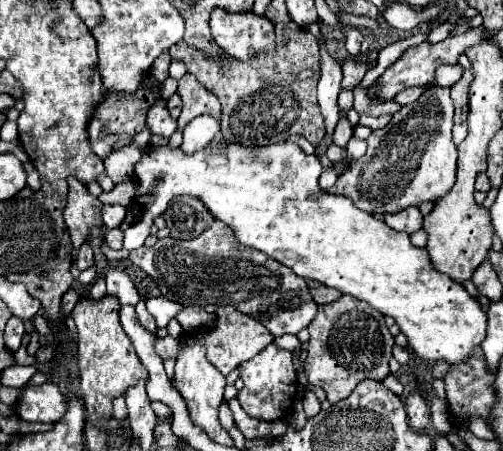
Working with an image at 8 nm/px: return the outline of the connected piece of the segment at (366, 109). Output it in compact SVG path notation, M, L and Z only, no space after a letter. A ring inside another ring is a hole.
M355 87L353 95L355 95L355 105L353 107L359 111L359 115L375 115L375 117L379 117L379 115L385 115L385 113L397 113L401 109L401 105L395 103L395 101L373 105L369 93L365 89L361 89L361 87Z

